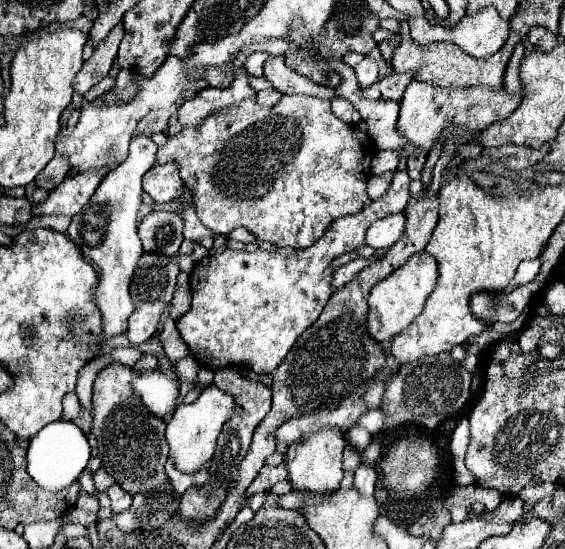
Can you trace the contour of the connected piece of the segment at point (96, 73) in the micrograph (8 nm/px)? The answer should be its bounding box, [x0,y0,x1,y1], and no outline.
[74,22,124,96]

